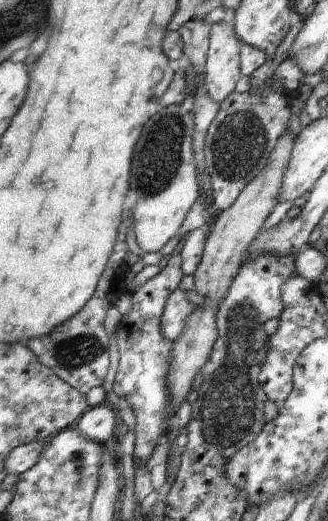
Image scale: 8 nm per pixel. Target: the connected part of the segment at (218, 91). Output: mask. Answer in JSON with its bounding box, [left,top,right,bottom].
[203,21,242,104]

